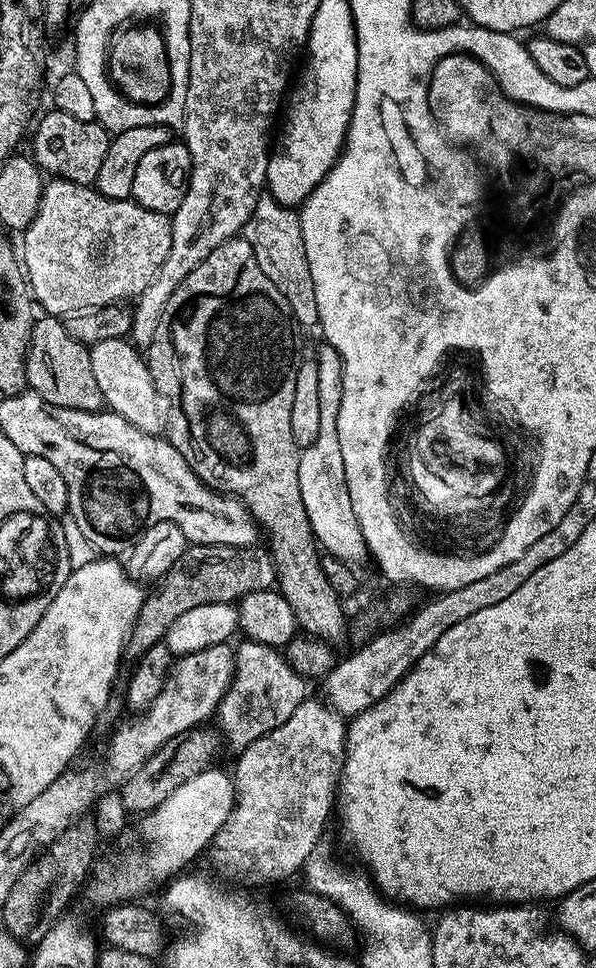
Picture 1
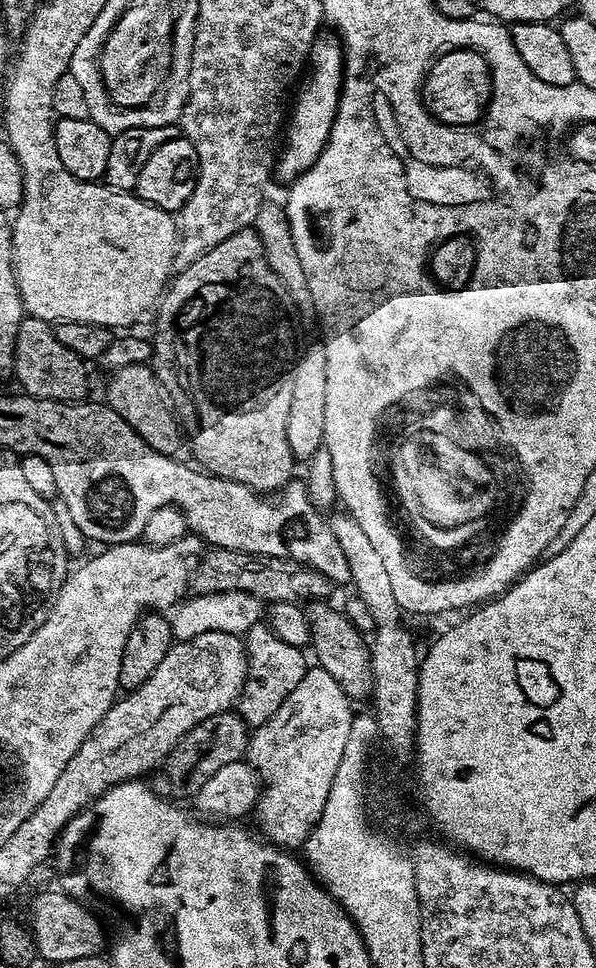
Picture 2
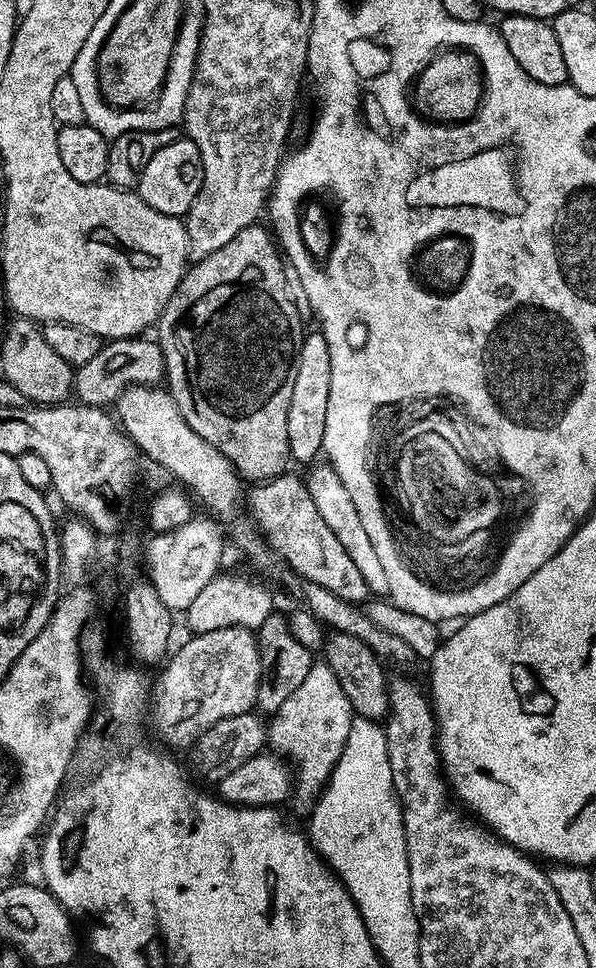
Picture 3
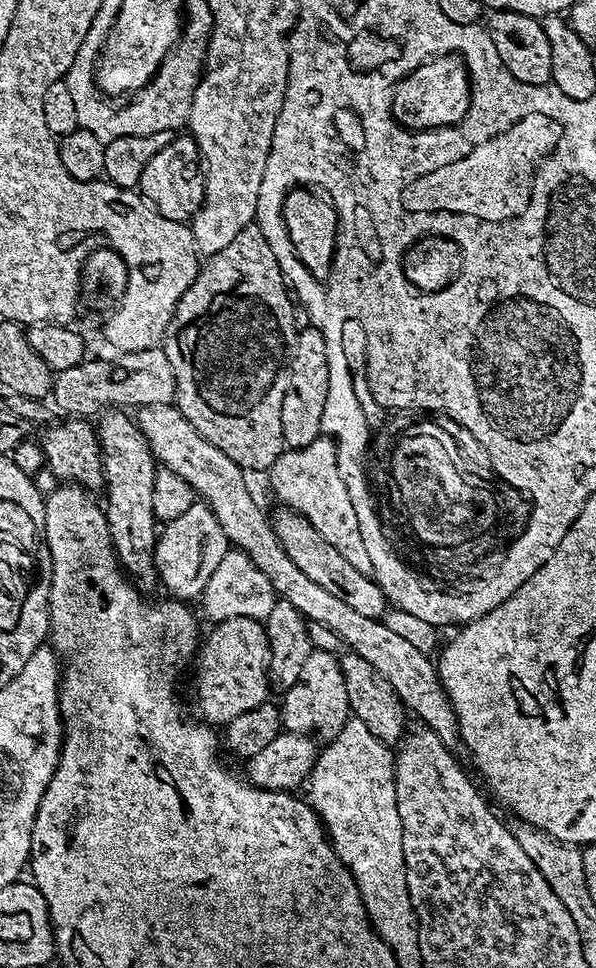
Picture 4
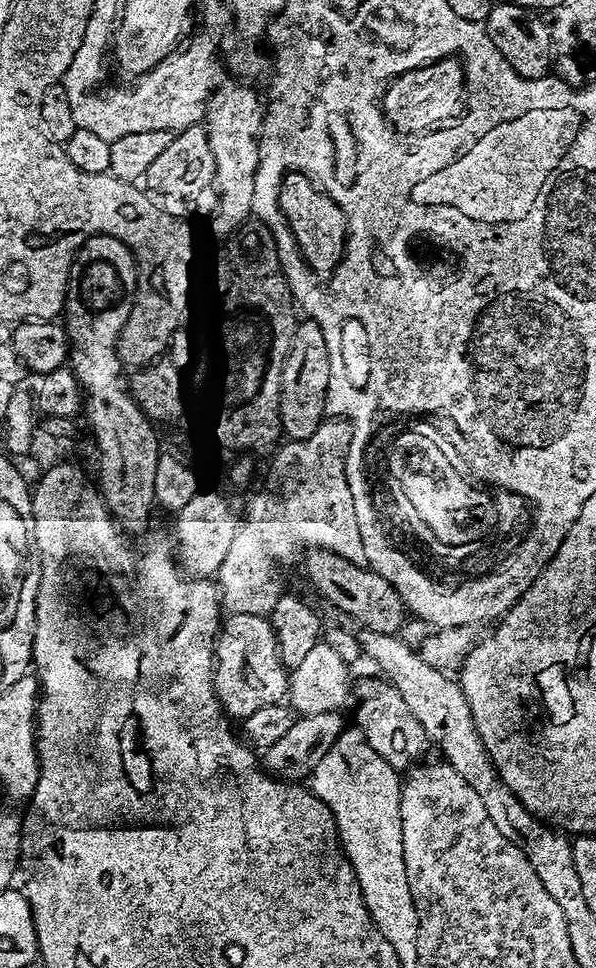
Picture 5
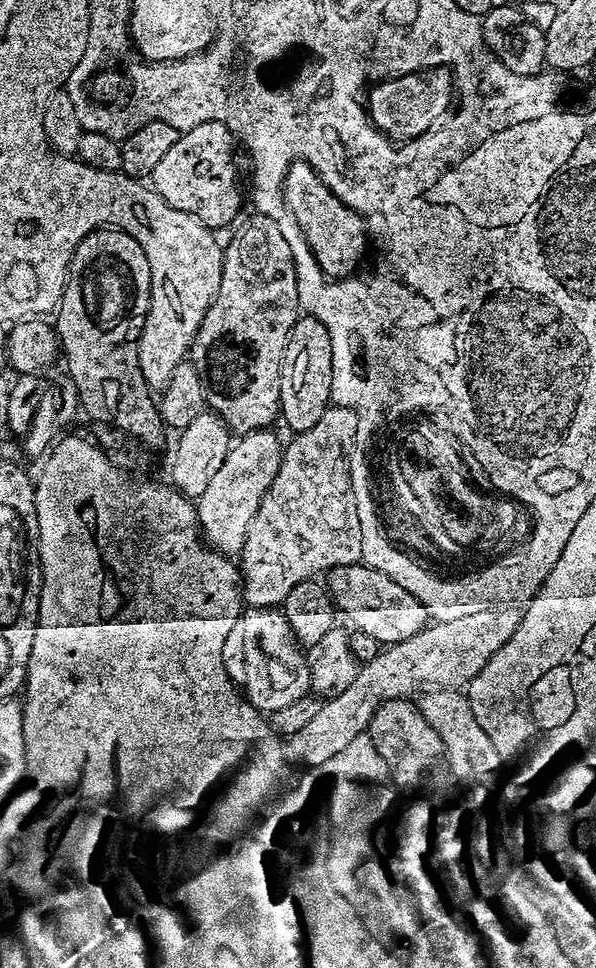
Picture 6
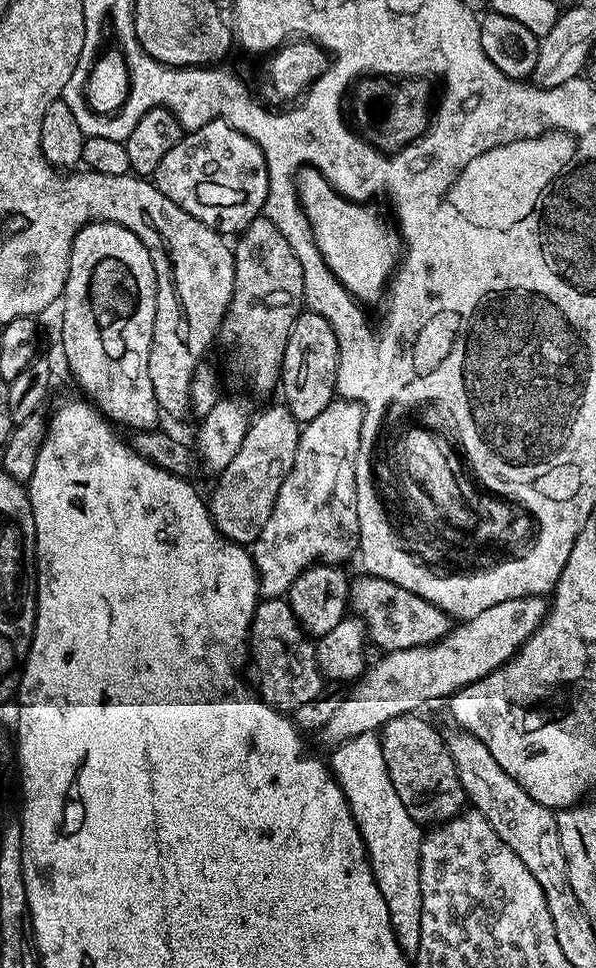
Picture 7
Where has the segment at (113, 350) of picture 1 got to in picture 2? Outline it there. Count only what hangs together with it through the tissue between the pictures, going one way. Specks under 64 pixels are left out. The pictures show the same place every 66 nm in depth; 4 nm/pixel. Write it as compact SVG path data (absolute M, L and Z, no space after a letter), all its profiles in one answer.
M147 363L126 365L108 376L106 403L154 450L170 457L182 448L182 429L169 405L166 393L155 371Z

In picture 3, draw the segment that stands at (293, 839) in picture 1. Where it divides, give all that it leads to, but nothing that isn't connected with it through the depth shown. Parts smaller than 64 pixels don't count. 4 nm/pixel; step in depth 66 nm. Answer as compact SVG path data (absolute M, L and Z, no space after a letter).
M316 662L310 674L302 678L302 686L298 686L298 690L294 690L294 694L290 694L290 698L286 698L271 717L268 744L281 757L300 763L300 772L298 768L294 776L294 800L296 796L298 803L312 806L320 799L320 793L324 791L346 746L353 715L350 702L342 690L342 682L338 682L334 670L327 662Z

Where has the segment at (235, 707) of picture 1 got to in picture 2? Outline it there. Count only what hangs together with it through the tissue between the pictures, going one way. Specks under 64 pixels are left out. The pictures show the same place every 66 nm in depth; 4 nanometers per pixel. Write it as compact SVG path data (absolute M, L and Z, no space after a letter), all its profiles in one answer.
M267 623L255 624L249 632L243 633L244 649L248 652L248 677L244 683L244 694L238 701L239 715L250 726L264 724L282 706L286 698L302 682L306 671L304 652L290 646L290 642L282 642L278 634L269 628Z

